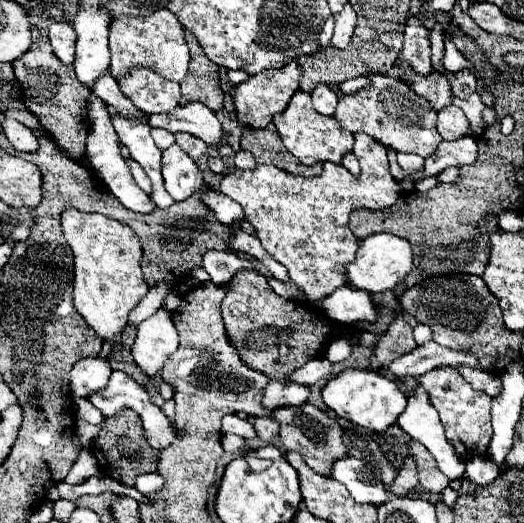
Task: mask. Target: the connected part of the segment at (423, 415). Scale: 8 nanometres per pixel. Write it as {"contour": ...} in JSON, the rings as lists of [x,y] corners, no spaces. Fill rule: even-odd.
{"contour":[[[416,388],[414,396],[408,396],[408,406],[398,420],[404,420],[406,434],[420,436],[420,442],[430,450],[430,454],[438,462],[438,468],[450,480],[456,480],[458,476],[464,474],[466,462],[464,460],[458,462],[458,458],[454,458],[456,452],[444,436],[444,428],[438,420],[438,412],[432,408],[422,388]]]}

